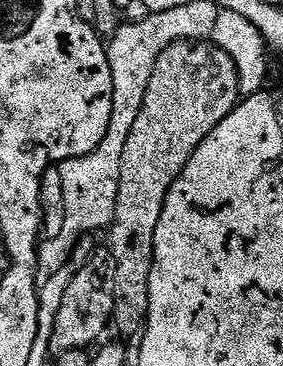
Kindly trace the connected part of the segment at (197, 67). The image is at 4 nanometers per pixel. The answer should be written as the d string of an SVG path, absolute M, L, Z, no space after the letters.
M178 41L160 55L153 67L153 75L149 79L149 87L145 91L145 99L137 115L137 123L133 123L133 131L129 131L129 139L125 143L115 214L109 226L111 278L115 284L111 325L123 337L131 337L134 333L135 336L142 334L147 323L149 275L155 254L155 232L161 219L161 211L165 207L165 199L173 183L189 163L193 151L201 147L201 143L214 131L217 123L228 117L240 100L239 76L233 63L221 50L215 48L214 44Z

